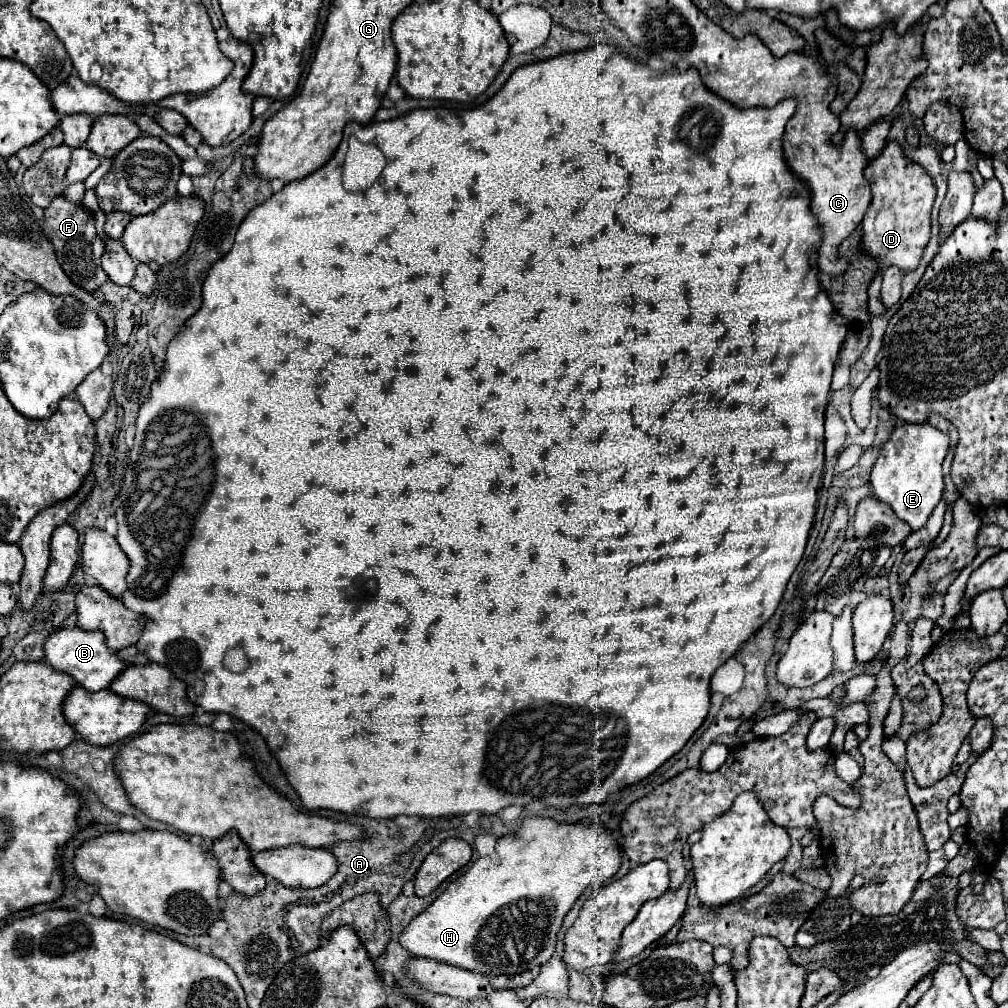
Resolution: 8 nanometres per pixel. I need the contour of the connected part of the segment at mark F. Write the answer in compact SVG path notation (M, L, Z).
M62 195L56 197L50 203L50 207L44 209L44 235L54 245L58 263L74 285L78 285L84 291L96 291L104 281L108 281L108 275L102 271L100 265L104 241L102 237L98 237L94 227L94 215L88 209L66 201Z

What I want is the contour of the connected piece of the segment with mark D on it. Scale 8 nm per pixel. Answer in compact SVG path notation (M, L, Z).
M890 141L882 155L872 159L866 167L866 179L872 183L872 203L862 221L866 253L876 257L884 267L896 265L902 271L916 269L924 247L930 241L932 207L936 199L936 185L932 177L918 163L910 161L896 141Z

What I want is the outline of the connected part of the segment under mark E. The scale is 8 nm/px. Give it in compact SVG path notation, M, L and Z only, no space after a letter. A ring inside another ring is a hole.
M900 421L892 431L890 439L884 443L880 457L872 467L870 485L874 489L874 495L880 501L888 503L892 511L912 527L912 531L918 531L926 525L930 513L942 499L944 491L942 463L948 453L948 447L950 447L948 435L942 433L940 429L928 423Z

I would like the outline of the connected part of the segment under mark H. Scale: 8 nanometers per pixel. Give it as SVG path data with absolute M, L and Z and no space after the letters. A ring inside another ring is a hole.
M526 817L522 821L522 837L514 833L500 837L492 855L480 857L466 873L454 879L424 913L410 921L400 935L400 945L418 957L482 975L524 973L552 957L562 921L582 891L594 883L606 883L618 873L620 865L620 841L604 825L558 823L546 817Z

